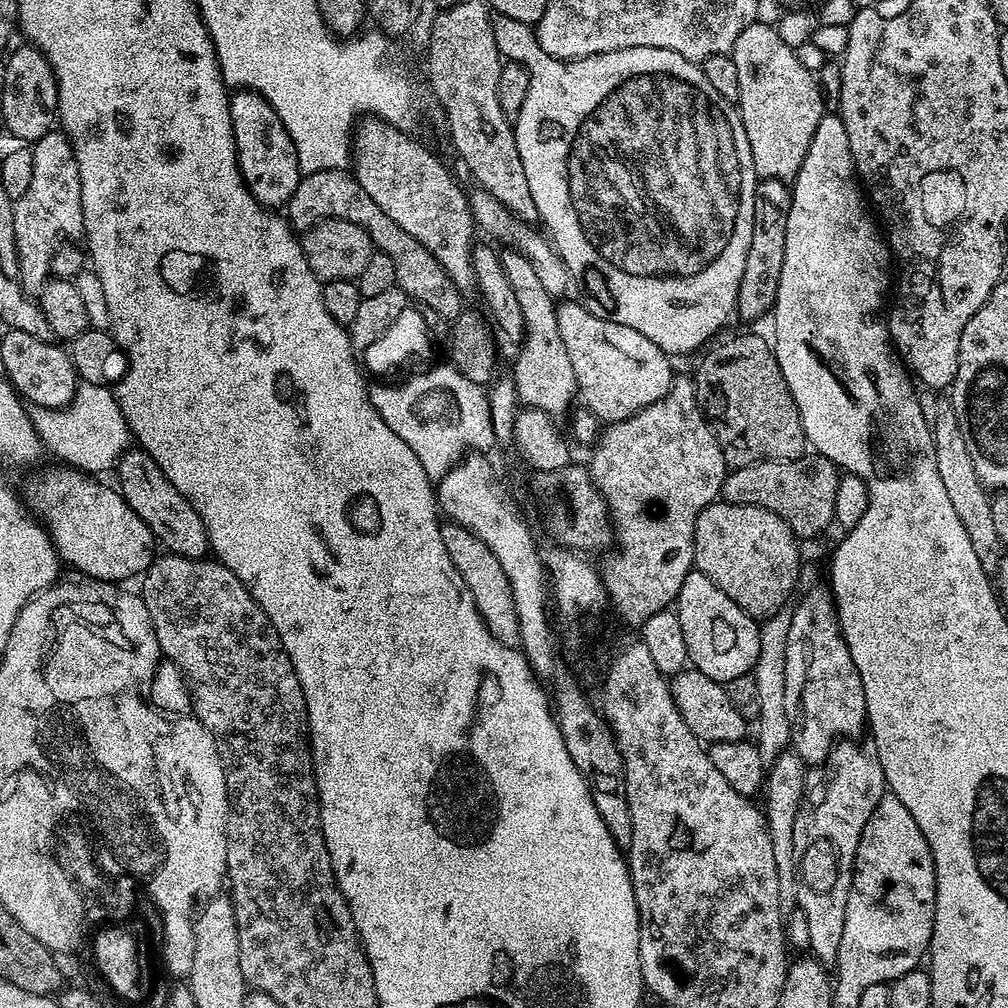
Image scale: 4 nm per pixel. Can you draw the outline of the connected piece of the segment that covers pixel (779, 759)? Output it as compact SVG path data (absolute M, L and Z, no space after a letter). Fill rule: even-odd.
M789 746L776 755L766 772L762 789L762 811L768 821L768 833L774 842L774 866L778 866L778 902L781 913L788 914L796 908L798 882L796 881L796 859L794 858L794 818L798 818L800 803L804 797L806 765L796 749Z

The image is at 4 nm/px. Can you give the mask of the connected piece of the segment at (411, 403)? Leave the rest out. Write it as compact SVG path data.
M432 368L412 376L401 388L369 387L368 398L382 414L386 426L418 454L422 470L434 482L438 482L449 470L460 463L473 450L488 450L496 435L490 422L488 392L458 369Z

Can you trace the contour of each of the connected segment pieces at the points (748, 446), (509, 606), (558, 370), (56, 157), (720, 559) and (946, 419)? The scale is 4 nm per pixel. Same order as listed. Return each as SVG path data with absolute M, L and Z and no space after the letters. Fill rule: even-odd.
M736 336L711 348L694 368L696 397L720 444L725 465L734 469L759 460L798 460L805 455L798 406L782 378L773 345L760 336Z
M441 523L440 533L442 542L446 542L446 554L450 554L454 566L458 566L458 574L462 574L462 582L466 582L470 594L474 596L474 602L482 618L488 623L490 634L494 634L494 638L506 646L517 647L520 642L520 622L514 604L514 594L510 590L510 582L498 558L494 558L486 542L482 542L461 524Z
M508 250L500 257L502 270L510 278L510 287L514 290L518 306L522 306L524 319L524 342L519 345L516 365L510 372L510 379L516 383L516 395L521 405L537 408L553 418L560 418L573 407L572 399L577 399L574 366L566 355L566 345L558 330L556 317L557 301L542 287L541 280L534 274L534 266L522 258L522 254ZM569 407L569 408L568 408ZM568 408L568 409L567 409Z
M60 130L50 131L35 141L31 149L34 174L26 194L13 203L12 213L18 250L18 274L25 293L36 298L50 278L50 258L54 258L54 250L65 238L76 238L83 233L84 219L78 162L67 136Z
M707 504L694 526L695 571L706 574L746 615L763 622L781 611L796 588L800 576L798 538L770 510L753 504Z
M937 399L936 417L931 420L930 427L934 458L938 462L942 486L946 486L946 494L954 505L958 519L962 521L962 526L966 526L966 534L970 534L970 542L974 546L974 554L978 554L978 562L982 562L988 573L995 573L1000 566L1002 545L998 530L994 530L990 492L978 478L978 474L974 474L974 462L970 462L970 450L966 450L966 438L962 438L962 426L958 426L958 414L954 414L951 399Z

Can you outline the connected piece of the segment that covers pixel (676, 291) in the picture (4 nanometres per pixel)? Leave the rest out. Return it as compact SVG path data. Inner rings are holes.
M529 42L524 48L524 53L518 56L518 60L530 74L530 90L526 90L526 102L522 102L522 110L514 122L518 154L522 158L522 167L526 169L526 182L530 182L530 195L534 197L534 206L538 206L539 223L548 239L552 241L552 245L556 247L556 253L562 258L575 287L576 284L580 287L581 294L579 293L579 295L582 297L584 307L590 310L590 314L594 314L598 318L618 322L622 326L630 326L630 330L638 330L638 334L646 334L646 338L650 338L650 342L654 342L654 346L658 346L668 353L669 357L684 358L690 354L687 352L692 352L695 348L703 349L709 343L707 340L727 322L728 315L738 308L742 291L742 269L746 267L746 250L750 250L750 230L754 230L754 190L758 183L758 177L754 170L754 158L750 154L750 142L746 138L746 130L742 126L739 107L733 101L722 98L722 94L718 94L718 90L714 90L714 86L710 86L710 78L706 78L703 67L699 63L682 58L682 54L674 54L674 50L638 46L637 48L594 54L581 60L559 60L546 54L546 50L542 50L540 44Z

